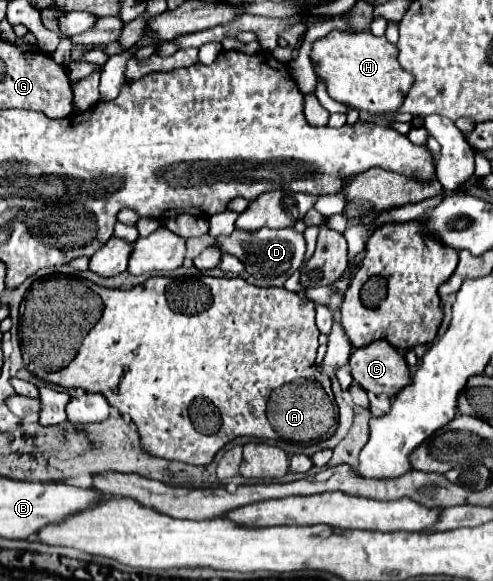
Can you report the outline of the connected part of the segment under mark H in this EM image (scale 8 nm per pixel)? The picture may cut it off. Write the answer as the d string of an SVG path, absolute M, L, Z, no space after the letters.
M331 31L313 43L311 59L319 65L317 75L327 83L329 95L369 117L397 113L413 85L413 75L397 63L397 47L371 31Z

